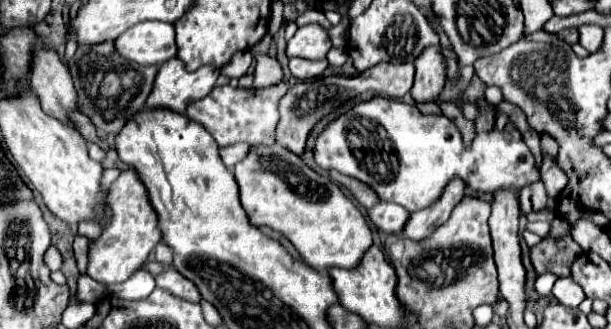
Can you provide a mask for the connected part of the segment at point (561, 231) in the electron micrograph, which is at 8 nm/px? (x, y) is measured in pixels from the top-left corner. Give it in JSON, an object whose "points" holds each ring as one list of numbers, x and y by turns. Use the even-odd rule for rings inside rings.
{"points":[[555,218,551,222,551,230,547,234,547,238,563,238,565,234,571,234,569,232,569,224,563,220,563,218]]}

